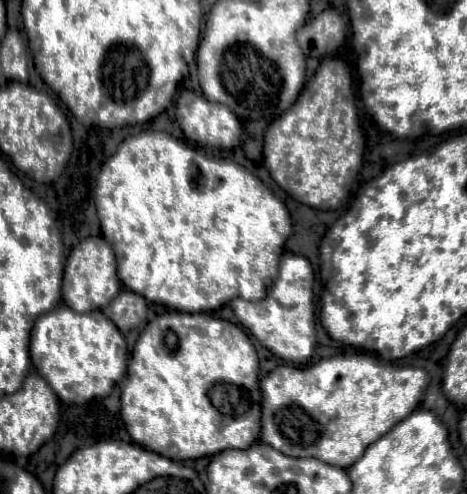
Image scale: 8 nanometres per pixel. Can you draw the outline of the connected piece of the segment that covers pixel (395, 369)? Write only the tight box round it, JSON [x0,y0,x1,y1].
[260,352,427,468]

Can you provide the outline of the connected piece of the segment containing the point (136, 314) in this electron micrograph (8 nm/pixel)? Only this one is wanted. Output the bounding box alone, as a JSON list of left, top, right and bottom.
[103,290,147,334]

